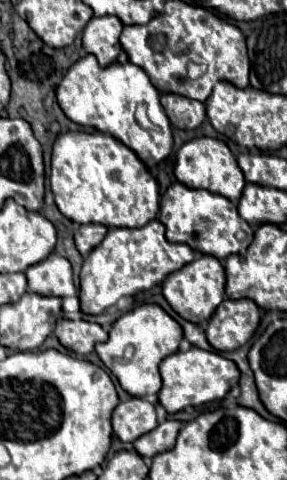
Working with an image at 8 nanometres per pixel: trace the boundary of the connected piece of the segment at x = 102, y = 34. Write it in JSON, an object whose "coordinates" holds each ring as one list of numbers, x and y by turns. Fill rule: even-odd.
{"coordinates":[[92,17,84,31,82,31,82,49,88,55,94,55,98,59,98,65,102,69,116,61,120,49,120,33,122,33,122,21,118,17]]}

